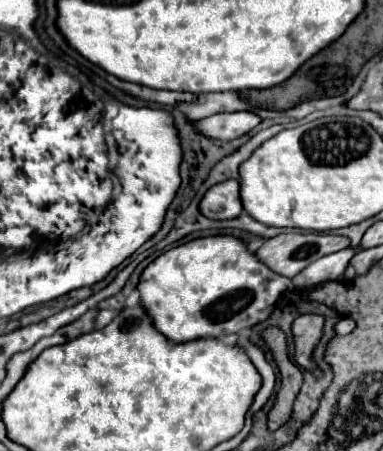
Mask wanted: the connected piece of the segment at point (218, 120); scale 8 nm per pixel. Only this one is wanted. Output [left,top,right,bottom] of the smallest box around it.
[196,111,262,141]

